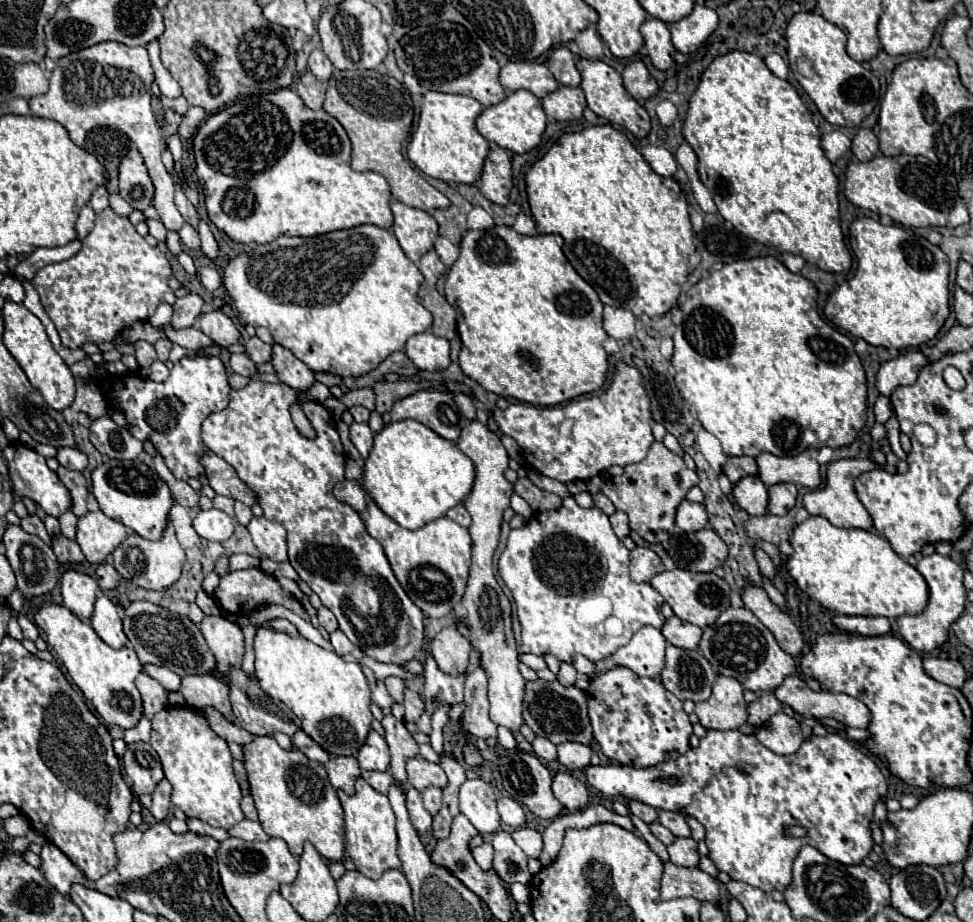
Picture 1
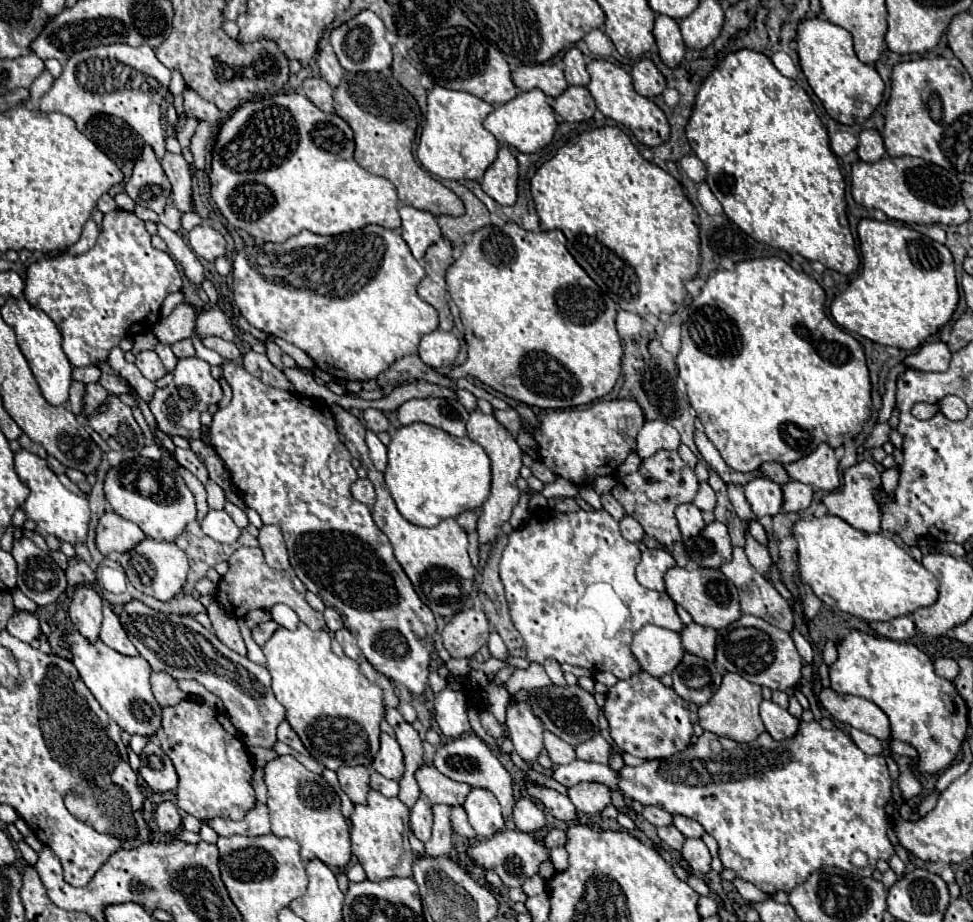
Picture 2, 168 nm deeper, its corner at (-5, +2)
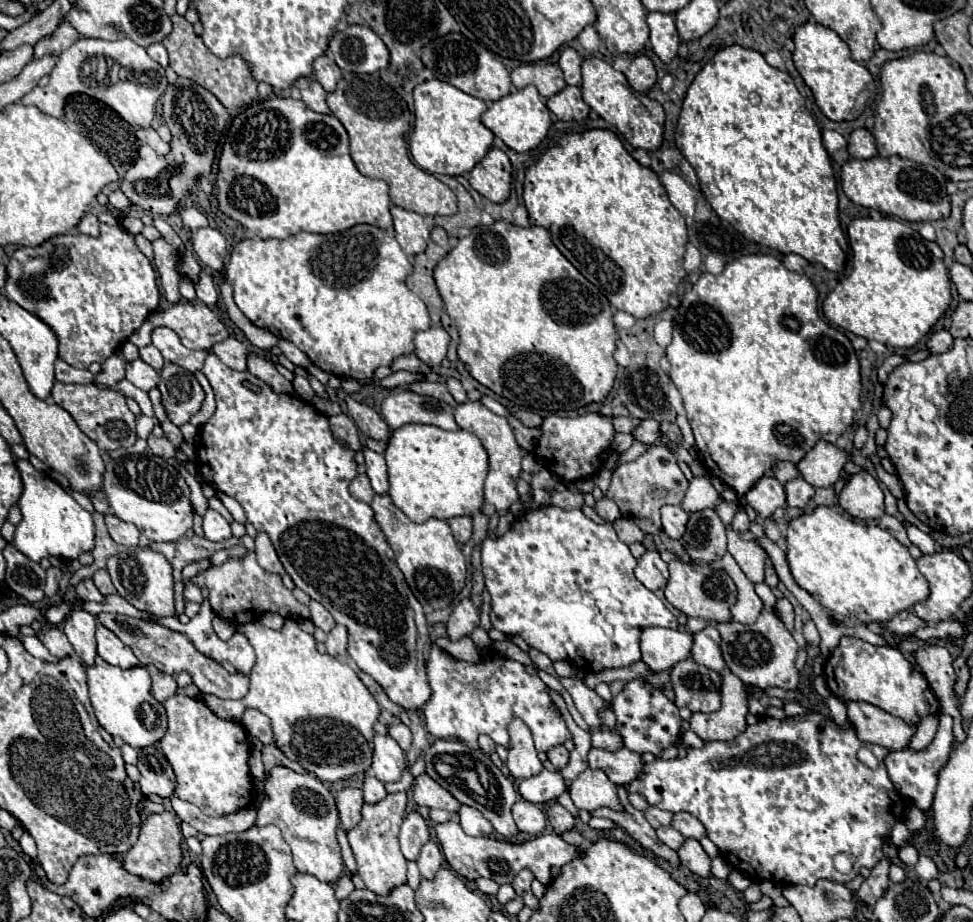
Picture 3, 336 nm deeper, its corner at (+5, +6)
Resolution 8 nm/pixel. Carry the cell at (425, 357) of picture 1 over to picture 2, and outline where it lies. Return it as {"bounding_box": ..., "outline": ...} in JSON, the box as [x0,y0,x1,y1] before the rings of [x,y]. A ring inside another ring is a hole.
{"bounding_box":[419,330,459,370],"outline":[[[443,330],[425,334],[419,344],[419,358],[435,370],[453,366],[457,352],[459,352],[459,340],[451,332]]]}

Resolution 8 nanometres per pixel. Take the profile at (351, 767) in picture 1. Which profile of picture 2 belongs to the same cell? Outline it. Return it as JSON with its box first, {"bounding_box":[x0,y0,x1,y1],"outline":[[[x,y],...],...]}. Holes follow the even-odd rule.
{"bounding_box":[337,766,369,804],"outline":[[[343,766],[337,770],[337,778],[341,790],[351,798],[353,804],[365,804],[365,796],[369,792],[369,772],[367,768],[351,768]]]}

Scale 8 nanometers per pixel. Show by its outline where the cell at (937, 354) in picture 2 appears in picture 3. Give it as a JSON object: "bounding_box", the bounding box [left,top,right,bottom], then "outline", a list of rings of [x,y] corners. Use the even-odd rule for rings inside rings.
{"bounding_box":[927,330,953,354],"outline":[[[937,330],[929,342],[927,342],[927,348],[933,352],[933,354],[941,354],[941,352],[949,352],[953,348],[953,336],[949,334],[949,330]]]}

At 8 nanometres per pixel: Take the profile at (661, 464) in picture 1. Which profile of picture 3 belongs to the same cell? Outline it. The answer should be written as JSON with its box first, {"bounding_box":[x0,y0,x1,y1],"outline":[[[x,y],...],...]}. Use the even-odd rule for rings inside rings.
{"bounding_box":[605,444,687,534],"outline":[[[655,444],[649,448],[649,452],[641,454],[639,458],[631,460],[631,462],[621,464],[613,470],[611,484],[605,492],[605,496],[619,506],[623,518],[633,520],[647,534],[657,534],[661,530],[659,508],[665,504],[679,506],[683,502],[685,492],[687,492],[687,478],[679,470],[677,460],[665,446]]]}

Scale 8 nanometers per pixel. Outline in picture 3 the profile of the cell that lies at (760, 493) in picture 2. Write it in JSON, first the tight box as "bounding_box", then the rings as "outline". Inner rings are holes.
{"bounding_box":[741,476,787,518],"outline":[[[763,476],[741,500],[743,504],[753,506],[761,518],[771,518],[777,508],[787,504],[785,488],[773,476]]]}

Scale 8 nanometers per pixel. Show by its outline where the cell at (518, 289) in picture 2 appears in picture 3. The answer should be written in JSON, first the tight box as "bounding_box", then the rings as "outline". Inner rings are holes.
{"bounding_box":[435,220,617,416],"outline":[[[503,220],[495,222],[491,226],[473,228],[471,234],[461,238],[459,244],[435,266],[435,282],[437,282],[437,290],[443,298],[443,302],[447,306],[447,314],[459,330],[459,346],[457,346],[459,360],[467,366],[467,372],[477,382],[481,382],[495,394],[511,400],[519,408],[535,412],[539,416],[553,416],[553,414],[565,414],[571,410],[585,408],[591,402],[601,402],[613,390],[615,376],[617,376],[617,362],[613,360],[613,352],[617,348],[617,330],[613,326],[611,304],[603,296],[603,292],[597,286],[593,286],[585,276],[581,276],[577,272],[577,268],[555,248],[555,244],[551,242],[550,233],[545,228],[539,228],[539,226],[519,228],[513,224],[505,224]]]}

